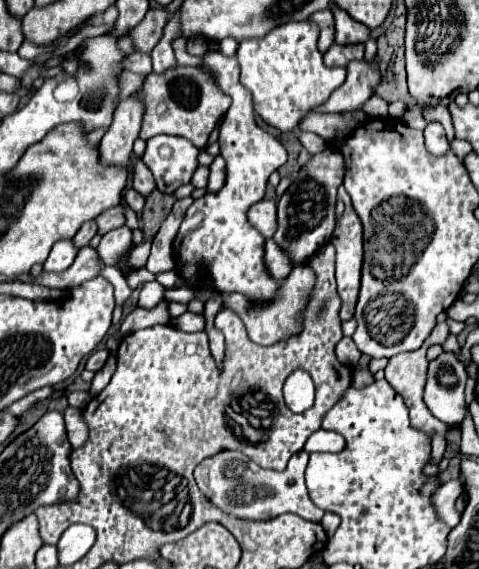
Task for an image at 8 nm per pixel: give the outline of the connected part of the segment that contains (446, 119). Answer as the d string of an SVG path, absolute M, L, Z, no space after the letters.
M436 106L436 108L432 108L432 110L424 110L424 118L426 118L428 122L430 122L430 120L440 122L440 124L444 126L444 130L446 130L448 140L454 140L454 124L452 124L452 116L450 116L450 112L448 112L446 106Z

